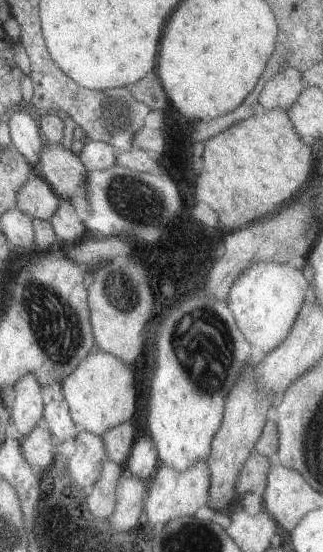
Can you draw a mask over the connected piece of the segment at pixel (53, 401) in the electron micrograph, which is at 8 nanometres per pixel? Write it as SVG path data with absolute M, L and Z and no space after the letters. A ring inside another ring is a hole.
M48 386L48 390L42 390L42 392L48 392L48 396L52 396L48 402L46 402L46 410L44 410L44 420L48 422L49 430L52 436L56 436L56 440L68 440L69 438L76 438L79 429L76 428L70 414L69 404L58 394L58 386Z

